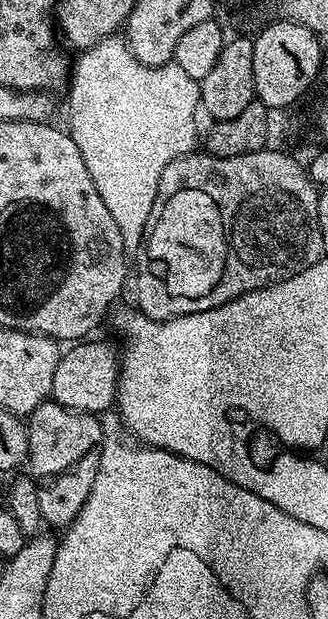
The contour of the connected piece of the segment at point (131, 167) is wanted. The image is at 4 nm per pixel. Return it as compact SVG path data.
M119 36L107 37L94 47L83 50L75 58L70 73L68 93L68 125L78 151L82 151L82 163L102 195L102 203L110 210L118 232L122 235L125 254L132 255L144 244L144 232L154 199L158 195L158 179L162 171L174 159L191 153L196 145L196 109L201 108L200 82L190 79L182 67L167 65L143 65Z

